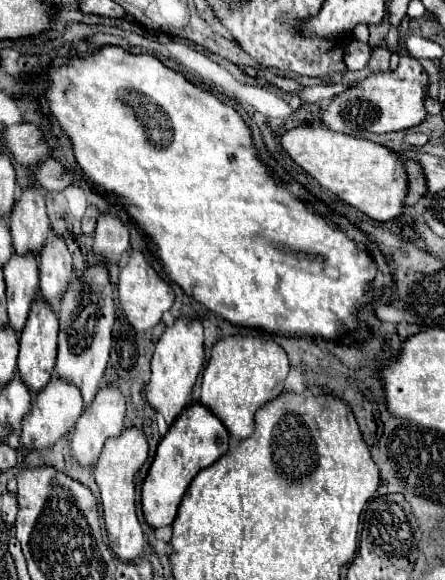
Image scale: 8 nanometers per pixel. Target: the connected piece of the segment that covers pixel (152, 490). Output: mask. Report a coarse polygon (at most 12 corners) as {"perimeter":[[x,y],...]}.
{"perimeter":[[199,403],[157,445],[141,505],[173,525],[189,483],[229,433]]}

